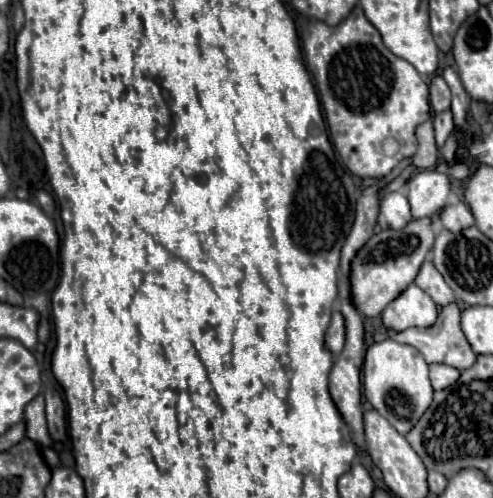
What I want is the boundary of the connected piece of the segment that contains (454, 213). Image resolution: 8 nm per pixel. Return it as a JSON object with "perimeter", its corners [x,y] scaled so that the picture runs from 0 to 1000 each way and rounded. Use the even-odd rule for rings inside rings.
{"perimeter":[[[943,406],[903,414],[890,430],[890,442],[895,442],[899,458],[907,458],[915,466],[935,466],[935,462],[955,458],[963,450],[963,438],[959,438],[959,430]]]}

